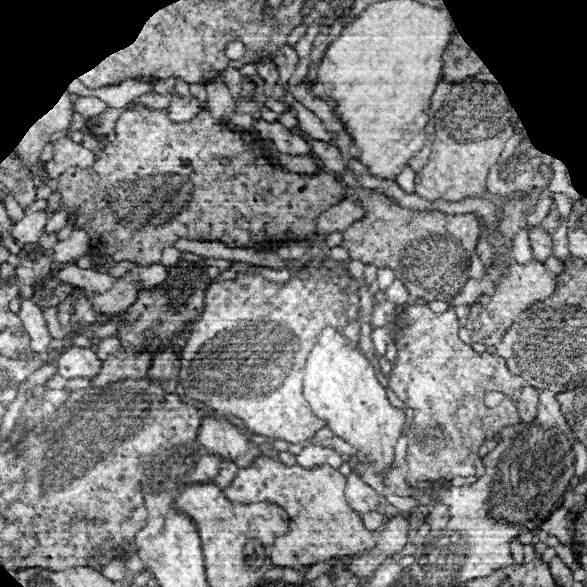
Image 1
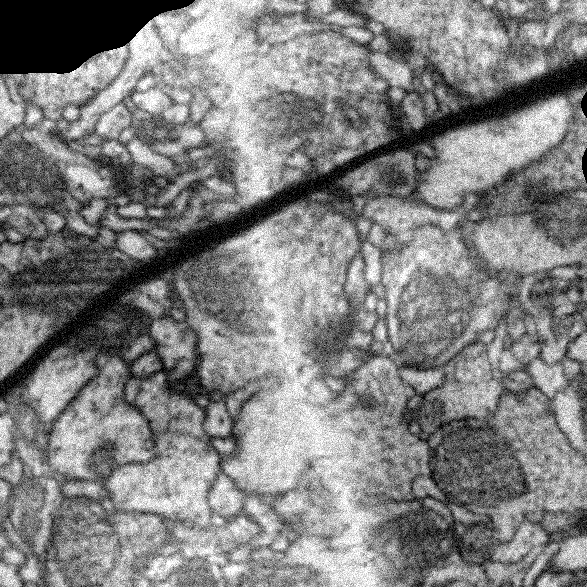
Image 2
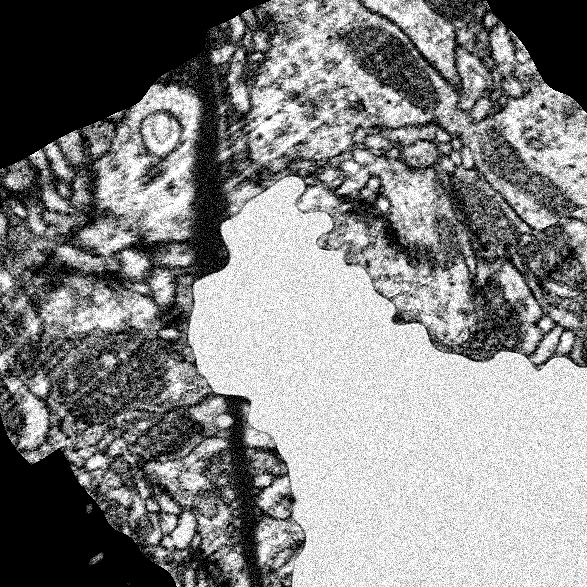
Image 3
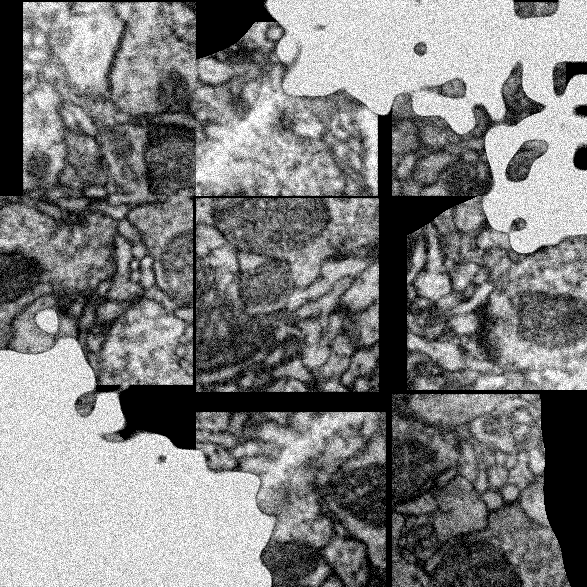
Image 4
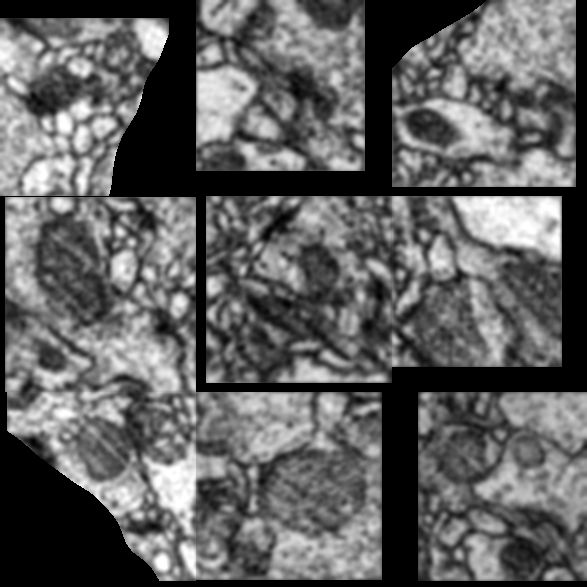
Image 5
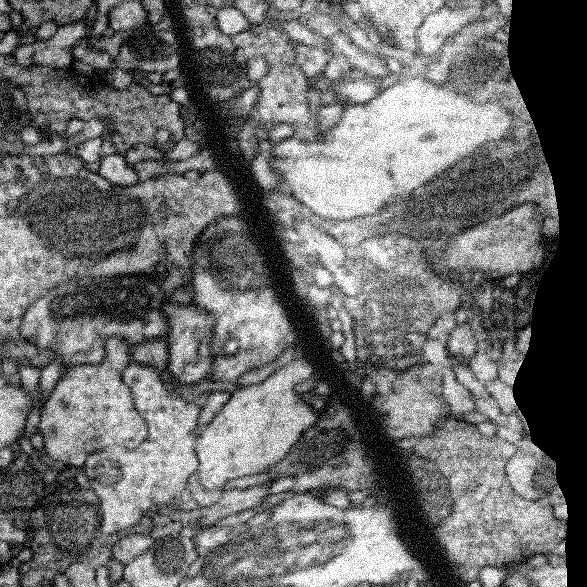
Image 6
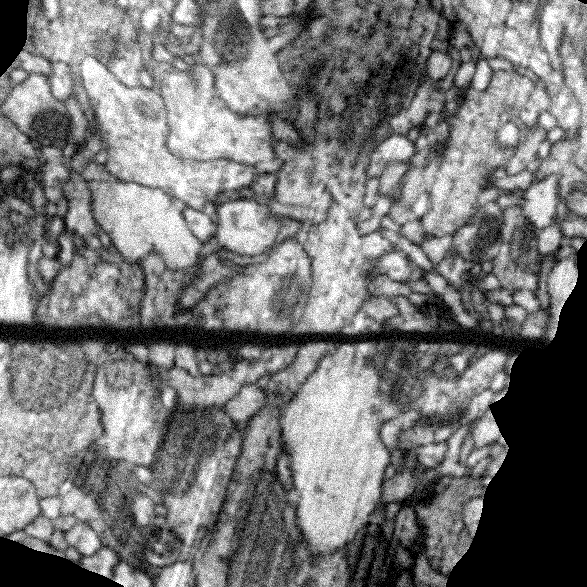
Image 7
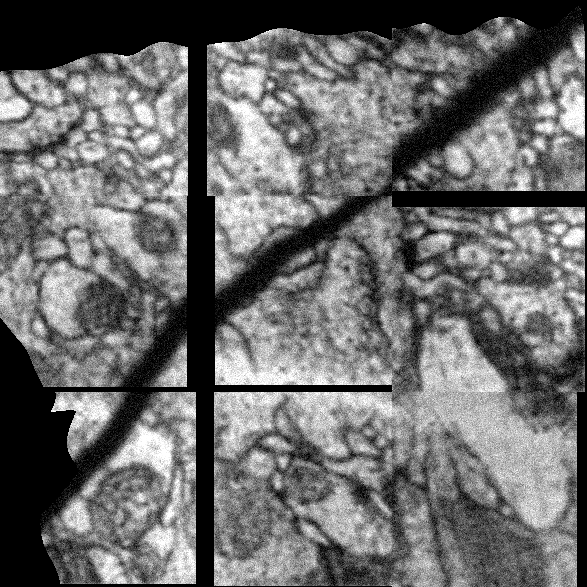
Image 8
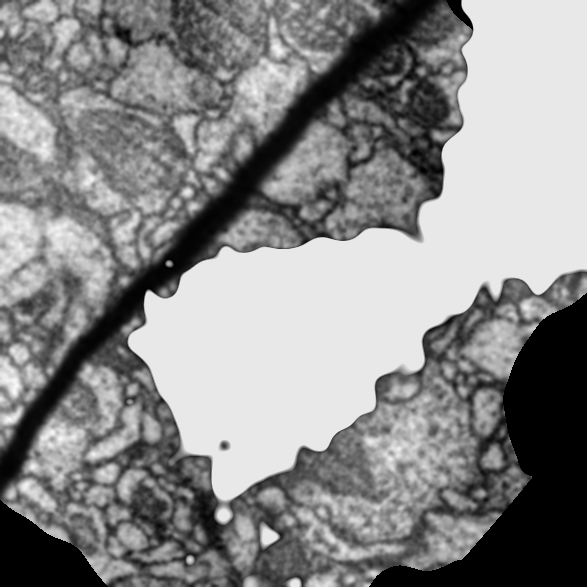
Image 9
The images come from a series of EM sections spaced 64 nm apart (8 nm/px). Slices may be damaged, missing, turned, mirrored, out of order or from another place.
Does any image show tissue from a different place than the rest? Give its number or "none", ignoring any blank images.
3

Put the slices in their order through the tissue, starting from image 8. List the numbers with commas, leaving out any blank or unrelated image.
8, 7, 5, 6, 9, 2, 4, 1

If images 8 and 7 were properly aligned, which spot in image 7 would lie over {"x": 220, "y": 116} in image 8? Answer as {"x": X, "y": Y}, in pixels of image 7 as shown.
{"x": 238, "y": 44}

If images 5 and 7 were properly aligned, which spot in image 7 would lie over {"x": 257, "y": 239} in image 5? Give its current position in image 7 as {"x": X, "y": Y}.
{"x": 418, "y": 293}

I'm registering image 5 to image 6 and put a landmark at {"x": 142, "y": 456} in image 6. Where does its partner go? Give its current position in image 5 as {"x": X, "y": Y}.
{"x": 566, "y": 463}

